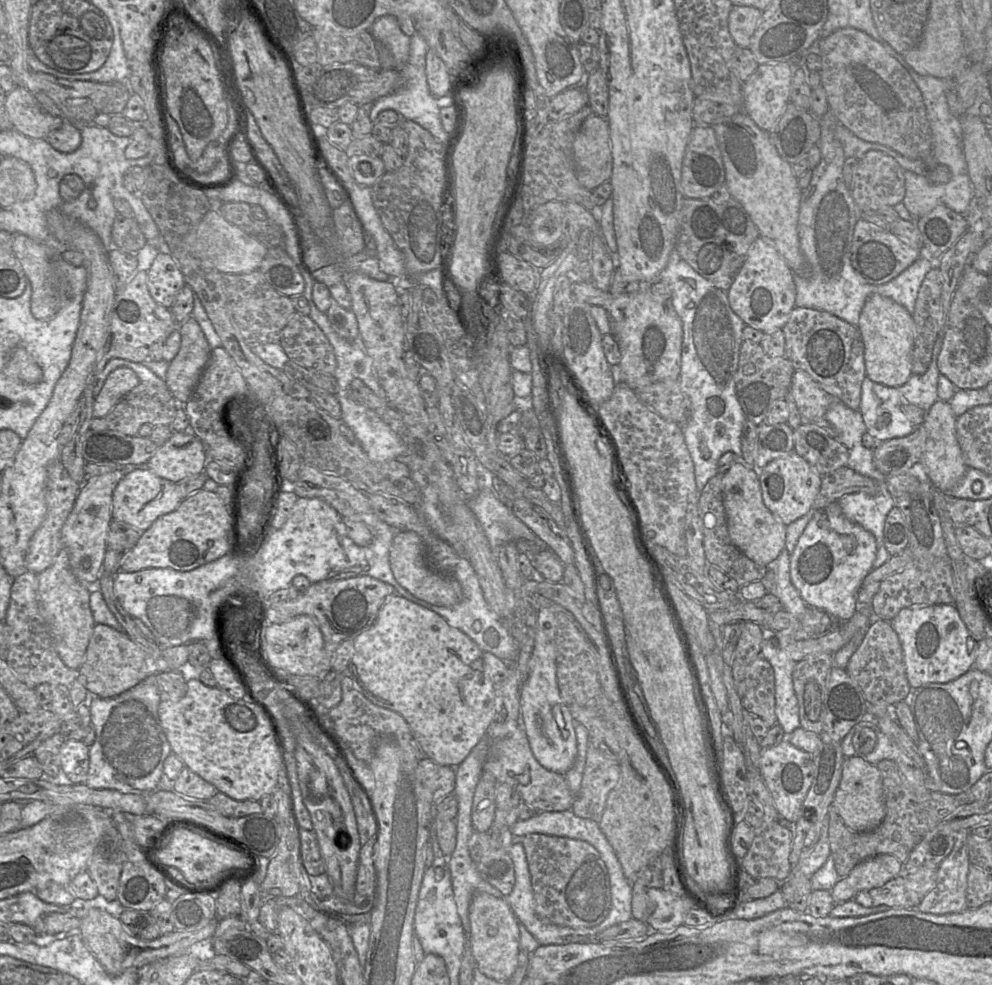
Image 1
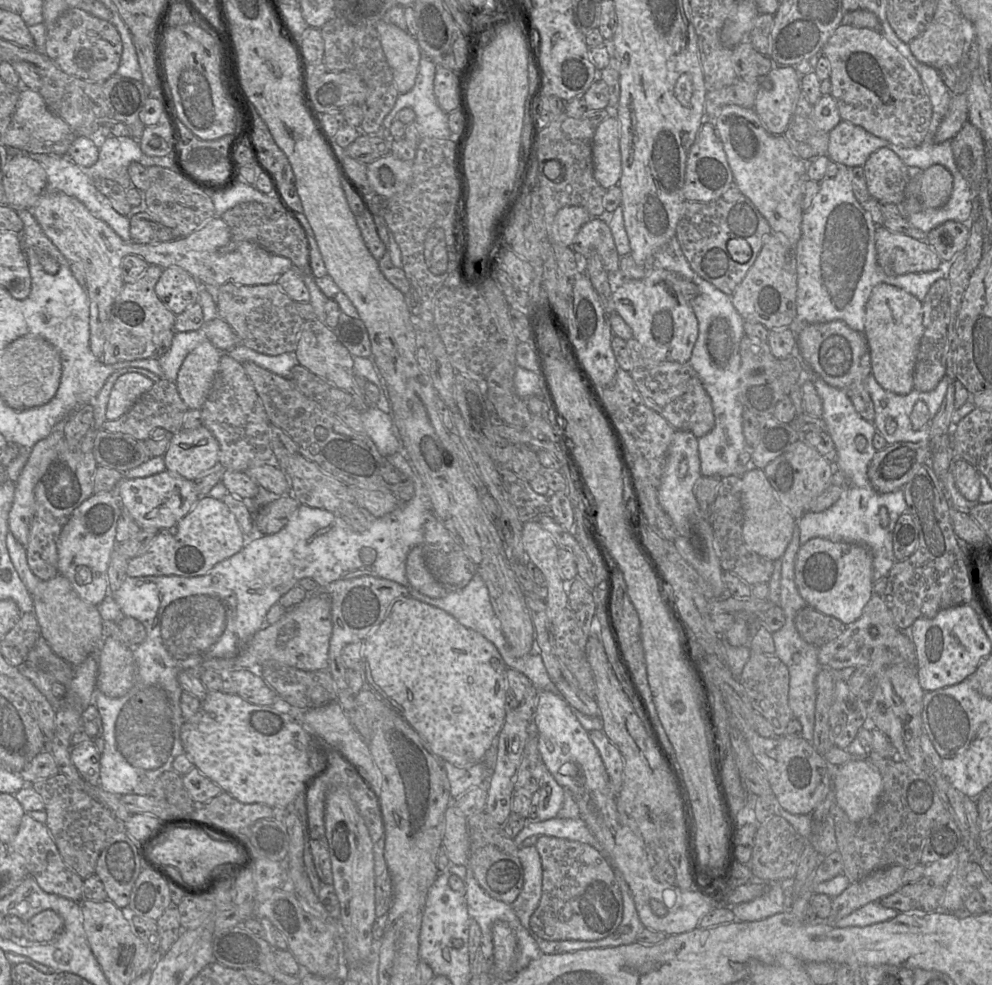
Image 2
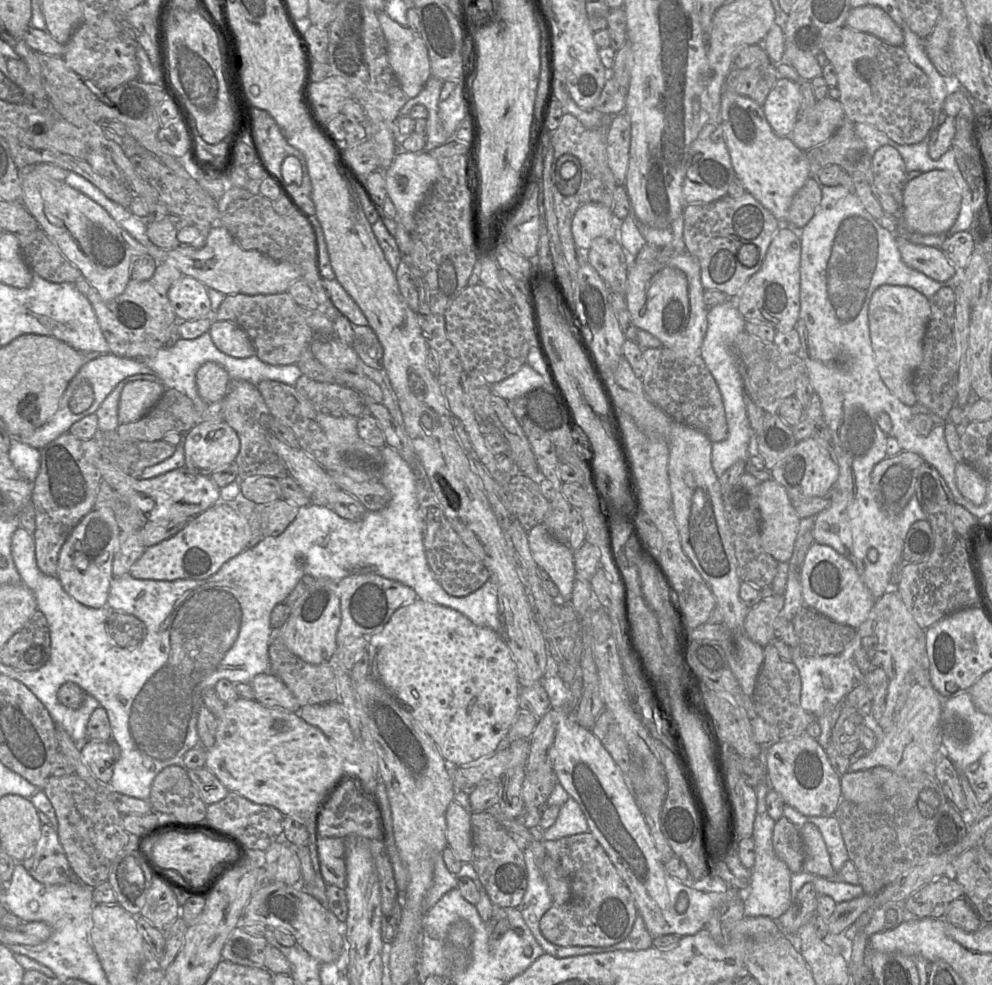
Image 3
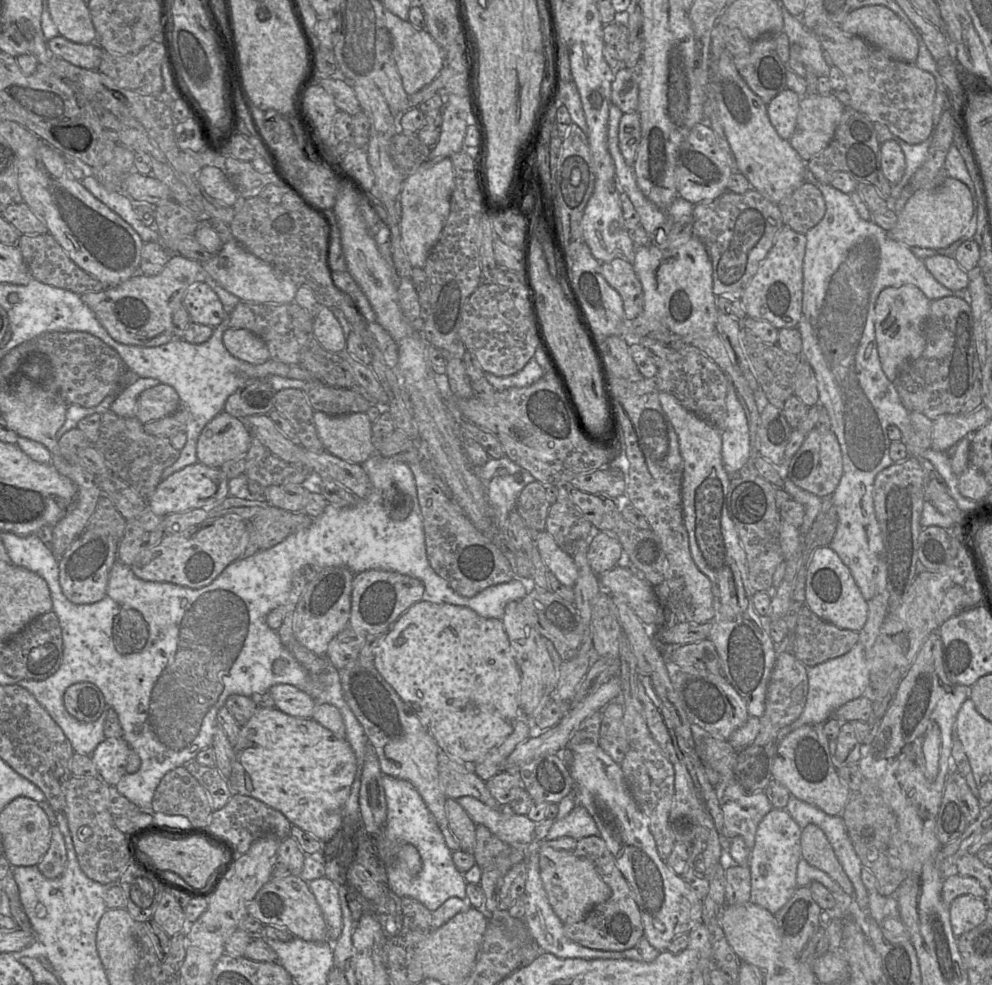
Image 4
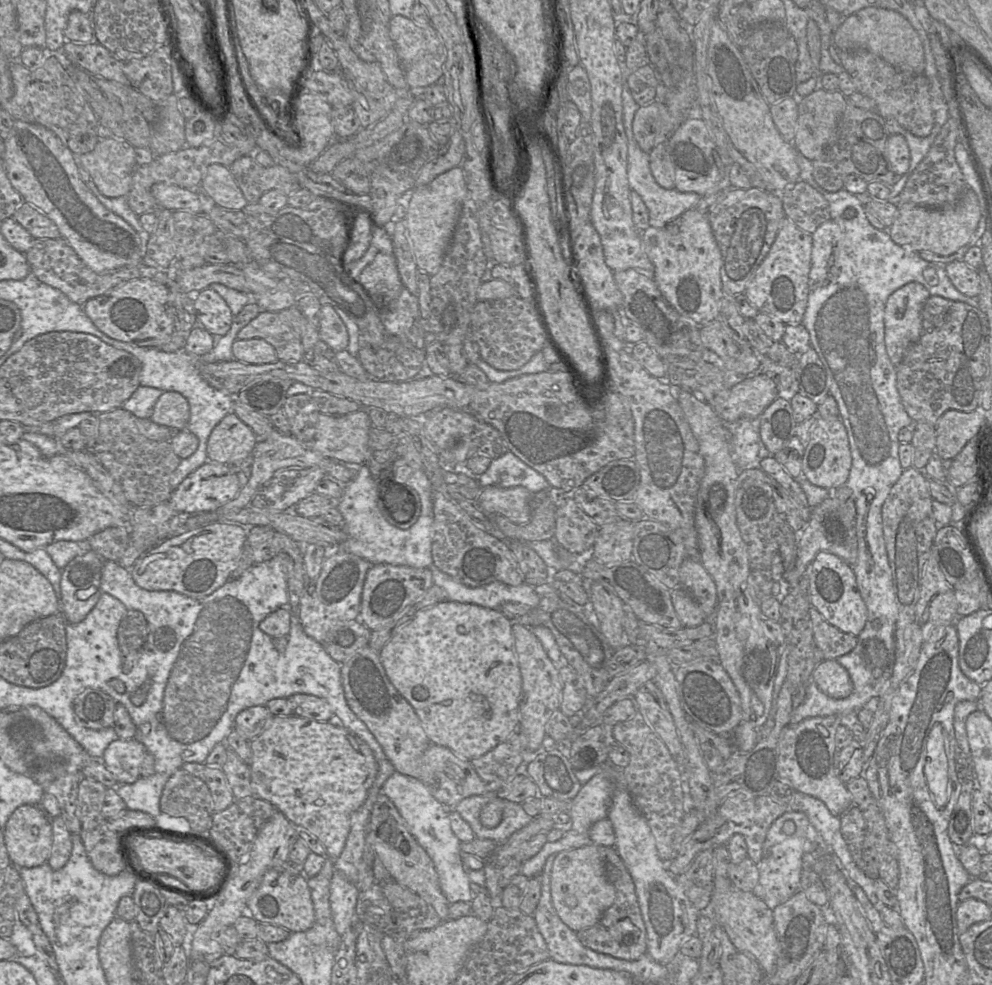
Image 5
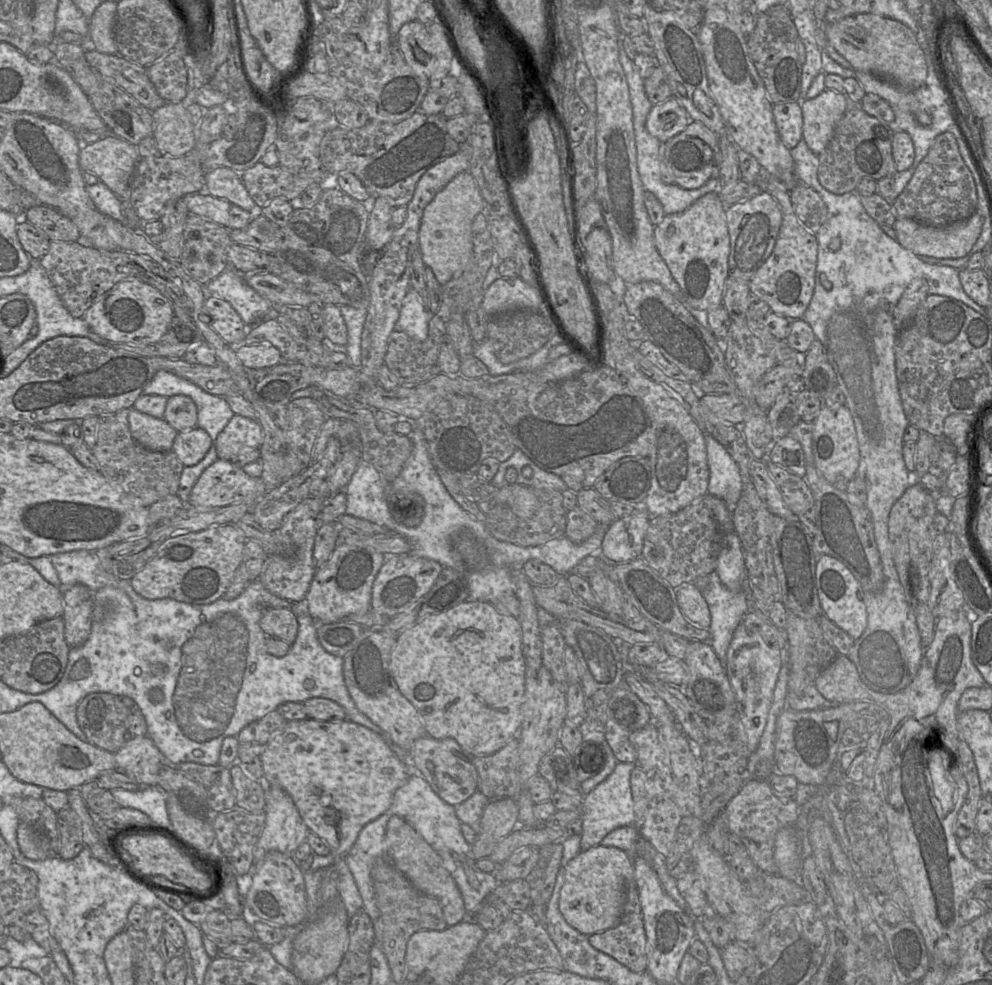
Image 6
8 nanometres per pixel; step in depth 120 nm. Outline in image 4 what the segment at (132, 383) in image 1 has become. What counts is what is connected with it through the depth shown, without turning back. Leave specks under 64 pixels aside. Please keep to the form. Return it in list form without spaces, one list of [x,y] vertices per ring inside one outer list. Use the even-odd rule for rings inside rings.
[[[159,383],[139,395],[135,417],[146,424],[174,413],[180,406],[181,401],[174,388]]]

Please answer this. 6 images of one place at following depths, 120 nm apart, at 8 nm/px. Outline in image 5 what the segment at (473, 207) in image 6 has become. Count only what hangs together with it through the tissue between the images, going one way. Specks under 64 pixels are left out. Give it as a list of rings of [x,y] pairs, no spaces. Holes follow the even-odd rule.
[[[454,167],[430,183],[414,188],[407,196],[405,225],[412,244],[417,267],[429,276],[437,273],[451,244],[467,196],[467,187],[462,168]]]

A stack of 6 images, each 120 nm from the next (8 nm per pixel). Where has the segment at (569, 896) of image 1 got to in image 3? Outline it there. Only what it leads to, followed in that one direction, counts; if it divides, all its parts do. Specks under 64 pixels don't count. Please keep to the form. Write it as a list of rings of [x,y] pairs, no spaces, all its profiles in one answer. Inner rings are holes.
[[[589,832],[557,840],[559,866],[570,880],[573,900],[553,906],[542,916],[539,928],[552,944],[570,947],[608,947],[630,934],[638,914],[627,886],[601,845]]]

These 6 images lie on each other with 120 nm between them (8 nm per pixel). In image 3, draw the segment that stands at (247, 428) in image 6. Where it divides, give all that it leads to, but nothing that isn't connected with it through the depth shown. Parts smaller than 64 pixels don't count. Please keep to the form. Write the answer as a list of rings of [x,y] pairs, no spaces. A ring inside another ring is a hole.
[[[224,420],[220,422],[201,421],[185,433],[185,467],[197,473],[210,475],[220,466],[235,461],[240,451],[237,432]]]

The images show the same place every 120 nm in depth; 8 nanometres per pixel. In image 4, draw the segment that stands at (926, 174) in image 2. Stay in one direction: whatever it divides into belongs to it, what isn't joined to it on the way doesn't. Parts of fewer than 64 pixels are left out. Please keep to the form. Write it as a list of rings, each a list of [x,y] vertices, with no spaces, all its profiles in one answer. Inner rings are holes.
[[[947,177],[935,189],[914,191],[898,214],[894,228],[886,232],[889,238],[909,248],[946,248],[961,238],[973,214],[973,199],[968,187],[957,179]]]

